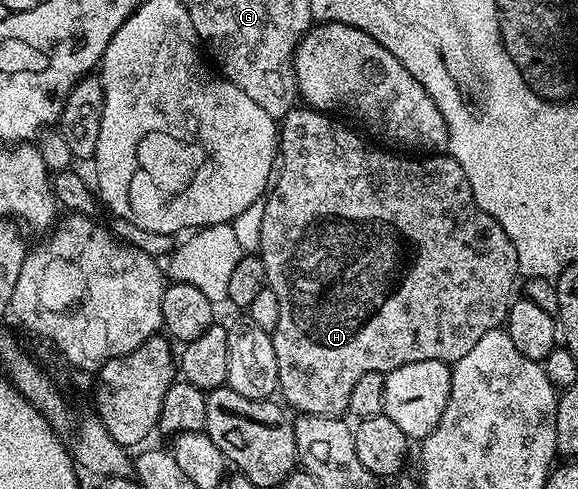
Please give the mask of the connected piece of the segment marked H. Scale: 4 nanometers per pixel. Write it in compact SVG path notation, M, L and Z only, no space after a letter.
M296 106L283 118L278 143L284 167L281 168L280 182L273 184L264 197L263 218L260 221L257 255L264 262L267 285L280 301L280 319L276 321L276 330L272 334L276 350L278 392L291 409L295 408L295 413L303 416L341 417L349 409L352 386L356 386L364 374L385 374L412 362L429 360L454 365L460 358L464 358L464 354L468 354L468 350L472 350L472 346L476 346L476 342L480 342L480 338L484 338L484 334L505 325L515 295L514 279L520 276L518 255L516 246L512 246L512 238L504 234L500 222L496 222L492 214L478 205L464 170L460 170L460 162L456 162L449 154L417 156L399 154L382 146L370 148L371 141L361 131L353 132L349 126L349 123L333 115L318 112L309 106Z

